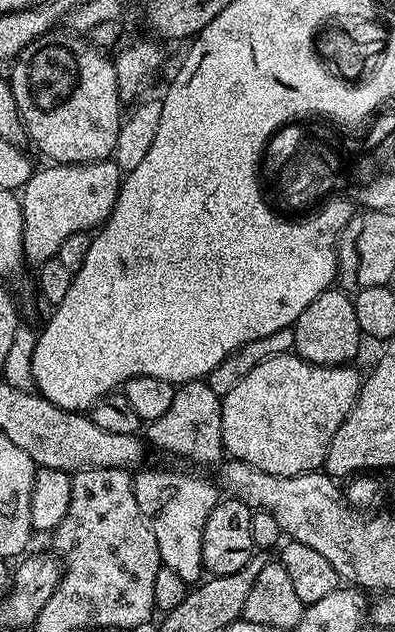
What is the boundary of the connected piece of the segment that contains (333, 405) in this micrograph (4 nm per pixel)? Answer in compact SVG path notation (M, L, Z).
M294 352L277 354L260 364L256 364L256 368L252 368L252 372L248 372L248 376L244 376L244 380L240 380L240 384L236 384L236 388L232 388L232 392L228 392L222 398L222 444L225 453L231 459L247 462L252 468L256 468L260 472L268 472L272 476L296 476L297 474L309 474L317 471L325 463L326 453L332 444L332 436L336 436L340 424L344 424L348 412L352 412L352 408L358 399L358 393L362 390L363 375L361 373L358 375L353 370L354 368L350 364L345 366L318 366L314 362L305 362Z

